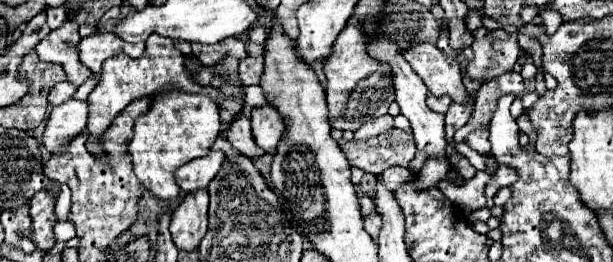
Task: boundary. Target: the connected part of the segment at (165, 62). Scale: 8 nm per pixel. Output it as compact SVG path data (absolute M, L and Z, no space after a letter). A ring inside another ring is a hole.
M160 35L148 37L146 39L146 51L140 59L132 59L128 55L114 55L114 57L106 59L102 65L100 79L88 97L88 141L86 141L86 149L100 157L100 153L102 153L100 137L108 129L108 125L114 121L114 117L134 99L164 91L172 83L178 83L188 93L206 93L212 101L216 101L216 97L218 97L218 93L212 87L202 87L190 77L190 73L184 67L182 53L174 47L174 41L168 37L160 37Z

